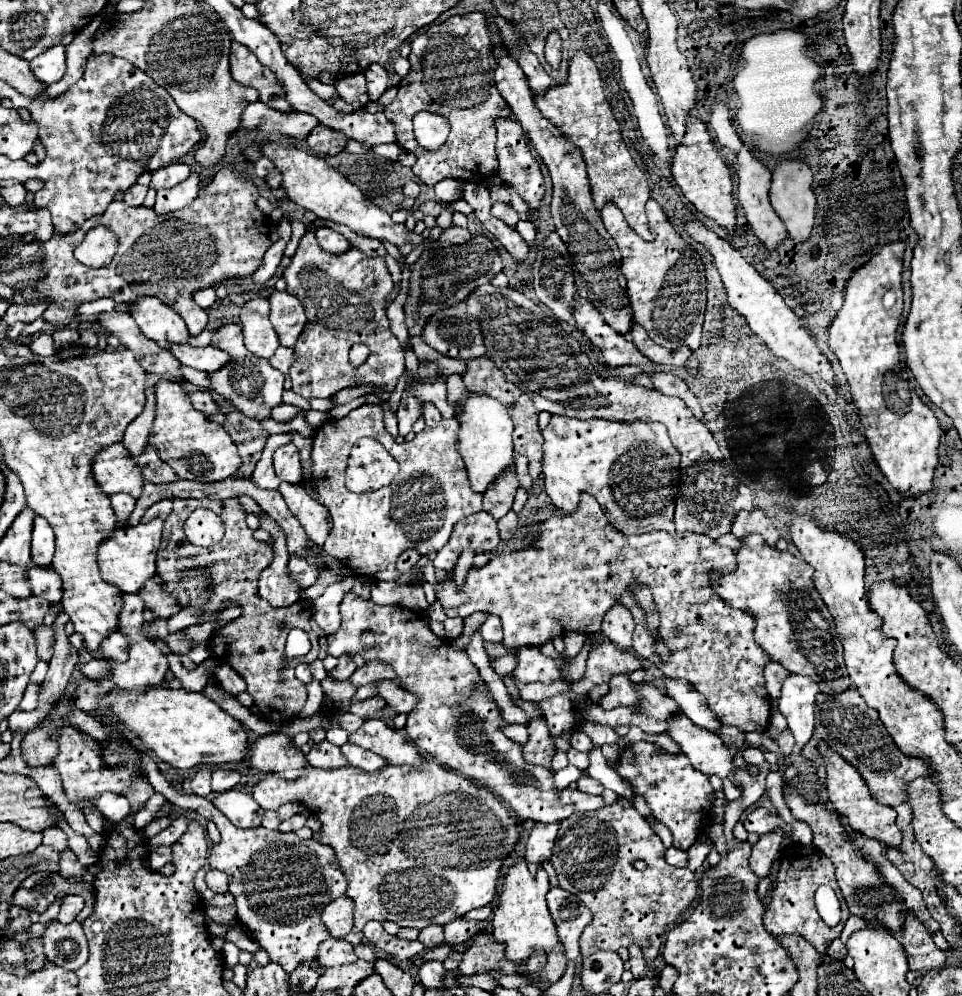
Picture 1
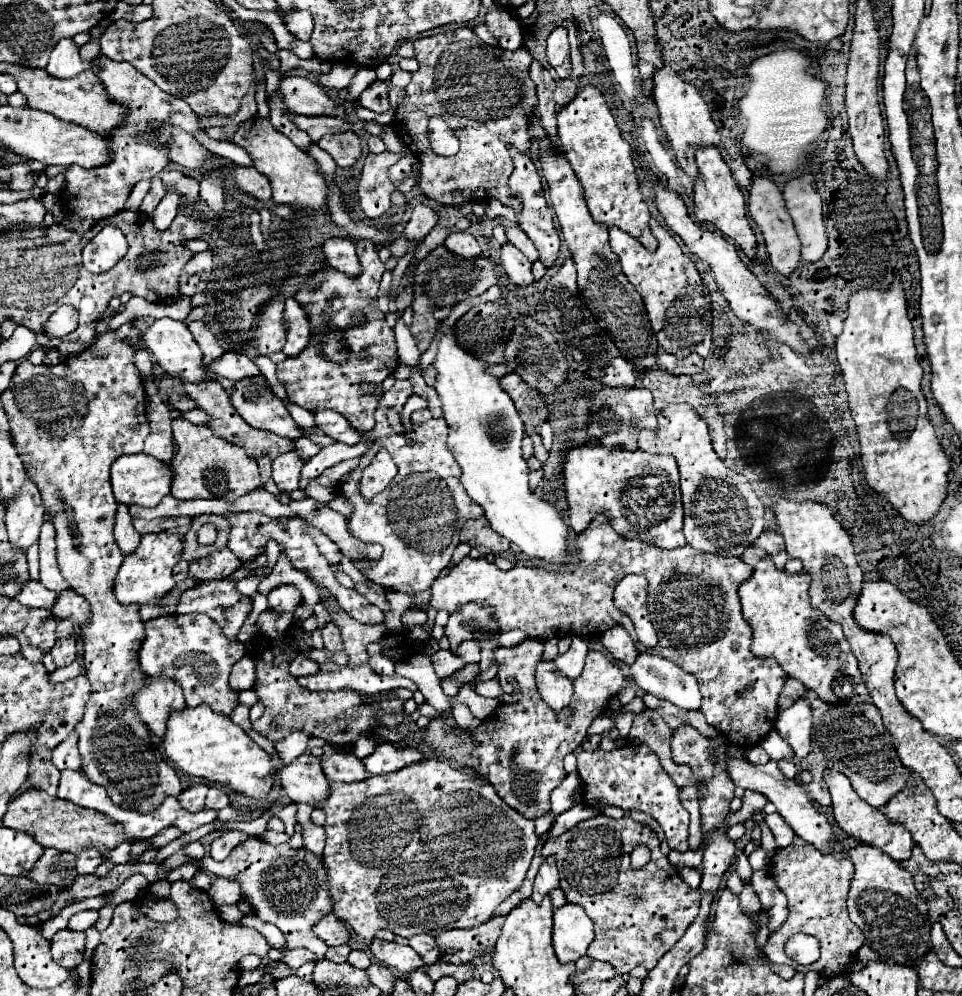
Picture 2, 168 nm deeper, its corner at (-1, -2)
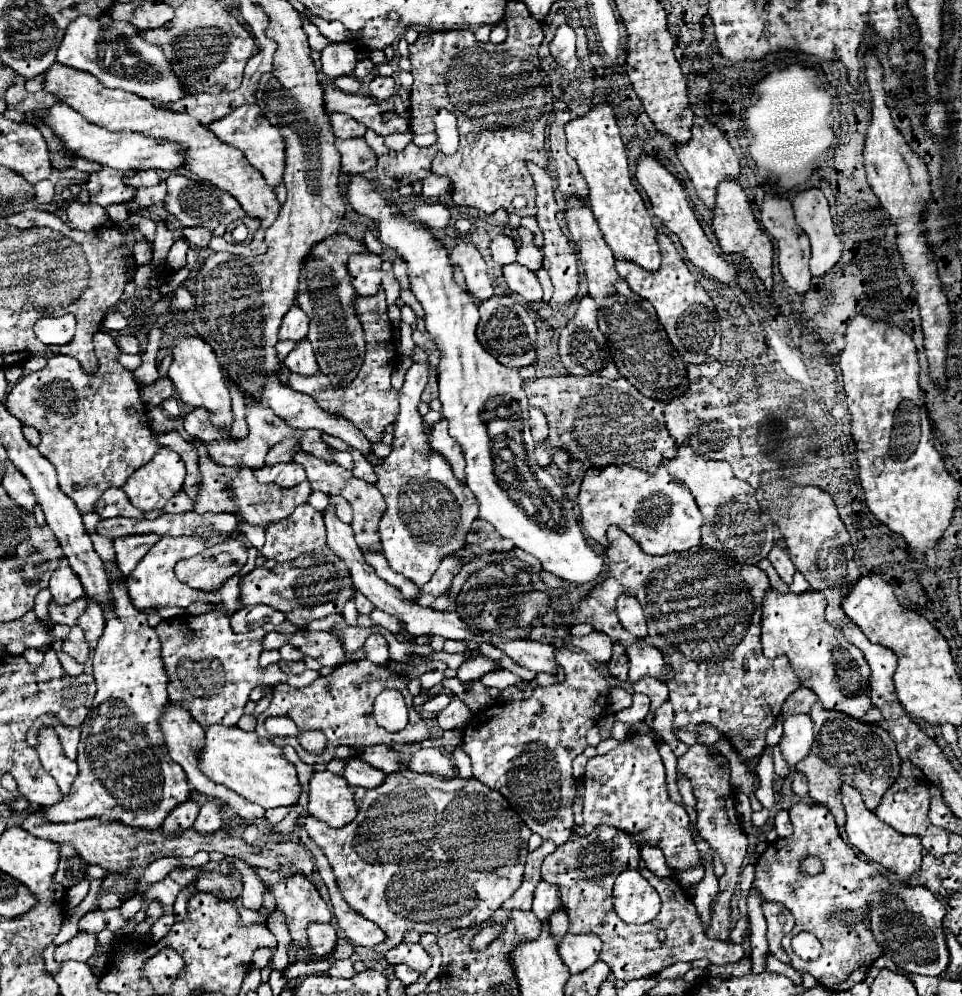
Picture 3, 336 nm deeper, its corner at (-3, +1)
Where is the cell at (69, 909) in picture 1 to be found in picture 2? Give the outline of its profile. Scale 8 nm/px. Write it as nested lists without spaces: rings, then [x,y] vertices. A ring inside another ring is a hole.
[[[85,910],[85,912],[75,914],[75,916],[69,920],[69,928],[71,928],[71,930],[87,930],[87,928],[95,926],[97,920],[99,920],[99,912],[95,912],[95,910]]]

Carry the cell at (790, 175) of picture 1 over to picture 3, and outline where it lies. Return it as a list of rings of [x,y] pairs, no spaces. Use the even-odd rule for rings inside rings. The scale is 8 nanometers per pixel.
[[[821,189],[799,191],[793,199],[793,211],[799,227],[811,239],[811,273],[827,273],[841,257],[841,241],[833,231],[829,203]]]

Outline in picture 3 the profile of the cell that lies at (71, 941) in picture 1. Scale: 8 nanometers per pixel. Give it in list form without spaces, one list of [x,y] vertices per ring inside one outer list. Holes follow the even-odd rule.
[[[79,931],[71,941],[55,947],[55,961],[63,963],[63,961],[73,959],[73,961],[83,961],[85,963],[93,955],[95,941],[97,941],[95,933]]]

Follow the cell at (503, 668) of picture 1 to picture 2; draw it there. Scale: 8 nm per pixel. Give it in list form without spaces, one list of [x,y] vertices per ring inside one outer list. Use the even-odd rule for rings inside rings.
[[[527,638],[513,648],[495,650],[497,677],[503,691],[512,693],[514,686],[509,684],[508,679],[515,679],[521,690],[521,698],[511,704],[499,704],[499,708],[495,708],[495,712],[489,716],[487,726],[481,724],[475,728],[475,748],[471,752],[471,760],[467,762],[467,768],[485,778],[511,808],[529,820],[537,820],[551,812],[549,796],[567,776],[563,770],[563,758],[583,744],[587,728],[597,716],[605,714],[609,698],[627,686],[621,668],[609,662],[605,654],[591,650],[581,676],[573,680],[575,692],[571,704],[555,712],[543,702],[535,686],[535,668],[543,650],[544,642],[535,638]]]

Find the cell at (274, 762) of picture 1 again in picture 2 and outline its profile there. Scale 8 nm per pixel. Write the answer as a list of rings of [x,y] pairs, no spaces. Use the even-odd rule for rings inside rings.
[[[303,754],[293,760],[293,764],[283,766],[279,776],[283,790],[295,804],[303,802],[319,808],[323,800],[327,800],[327,792],[331,792],[331,784],[327,782],[327,776],[323,776],[319,758],[309,754]]]

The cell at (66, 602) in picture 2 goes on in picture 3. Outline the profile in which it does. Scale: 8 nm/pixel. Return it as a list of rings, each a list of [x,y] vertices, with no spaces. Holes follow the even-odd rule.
[[[85,599],[87,601],[87,607],[83,611],[83,615],[77,619],[77,625],[85,631],[85,639],[89,643],[89,647],[93,649],[97,645],[97,637],[101,635],[101,629],[105,627],[105,619],[103,619],[103,613],[101,613],[101,607],[91,601],[91,599]]]

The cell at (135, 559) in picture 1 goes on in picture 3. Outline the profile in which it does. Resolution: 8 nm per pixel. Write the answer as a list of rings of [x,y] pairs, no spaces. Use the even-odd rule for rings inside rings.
[[[239,532],[235,533],[217,533],[217,535],[197,535],[197,537],[161,537],[151,549],[149,553],[139,561],[139,565],[135,567],[135,571],[127,577],[127,591],[129,591],[129,597],[131,597],[131,603],[137,607],[137,609],[151,609],[151,607],[187,607],[189,603],[193,601],[207,601],[207,603],[225,603],[225,611],[231,615],[231,609],[241,609],[241,603],[237,601],[239,597],[239,581],[241,575],[233,576],[223,583],[221,589],[215,589],[215,591],[199,591],[199,589],[191,589],[189,585],[181,583],[177,577],[175,577],[175,563],[181,561],[181,559],[187,559],[187,557],[193,557],[209,547],[213,547],[215,543],[223,541],[225,536],[238,534],[237,539],[247,547],[247,553],[249,553],[249,561],[243,565],[241,569],[241,575],[246,575],[249,571],[253,571],[256,567],[256,559],[259,556],[258,550],[247,541],[245,535],[241,535]]]

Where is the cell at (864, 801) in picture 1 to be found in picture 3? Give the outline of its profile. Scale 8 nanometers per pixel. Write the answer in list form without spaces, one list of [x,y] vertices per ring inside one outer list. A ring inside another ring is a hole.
[[[849,783],[841,785],[841,799],[843,799],[843,805],[845,805],[845,813],[847,813],[845,831],[847,831],[849,843],[853,847],[857,847],[871,861],[881,863],[887,871],[891,871],[895,875],[901,875],[901,877],[909,877],[921,867],[923,845],[921,845],[919,837],[901,835],[901,833],[893,831],[889,825],[885,825],[881,819],[877,819],[877,815],[865,807],[865,803],[863,803],[861,795],[857,793],[857,789],[853,789]]]

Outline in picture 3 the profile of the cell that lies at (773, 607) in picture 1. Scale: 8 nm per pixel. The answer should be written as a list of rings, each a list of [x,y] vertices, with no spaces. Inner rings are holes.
[[[773,587],[767,589],[761,603],[761,645],[765,657],[787,655],[801,685],[813,689],[825,709],[835,709],[869,723],[883,721],[881,711],[869,697],[869,665],[863,653],[825,619],[825,597],[821,591],[799,595],[787,591],[781,595]]]

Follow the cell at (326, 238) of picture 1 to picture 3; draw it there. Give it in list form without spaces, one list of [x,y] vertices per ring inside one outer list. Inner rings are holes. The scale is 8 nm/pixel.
[[[355,253],[349,257],[347,269],[353,281],[353,287],[359,295],[373,295],[381,285],[381,257],[373,253]]]

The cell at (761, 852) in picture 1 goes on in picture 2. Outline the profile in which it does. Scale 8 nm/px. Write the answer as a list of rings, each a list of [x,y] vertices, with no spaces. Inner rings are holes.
[[[765,870],[753,872],[751,884],[753,884],[755,894],[759,896],[761,910],[769,918],[769,924],[767,924],[769,934],[777,932],[783,926],[783,922],[787,920],[787,898],[783,896],[783,892],[777,888],[773,878]]]

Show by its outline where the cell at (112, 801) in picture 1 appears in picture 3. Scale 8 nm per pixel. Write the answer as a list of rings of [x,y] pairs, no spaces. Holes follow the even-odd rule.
[[[43,727],[39,731],[39,747],[37,747],[39,759],[43,769],[55,777],[59,789],[63,791],[63,795],[67,795],[71,791],[71,783],[77,777],[77,763],[69,761],[63,753],[61,753],[61,745],[57,741],[57,735],[53,733],[53,727]]]

